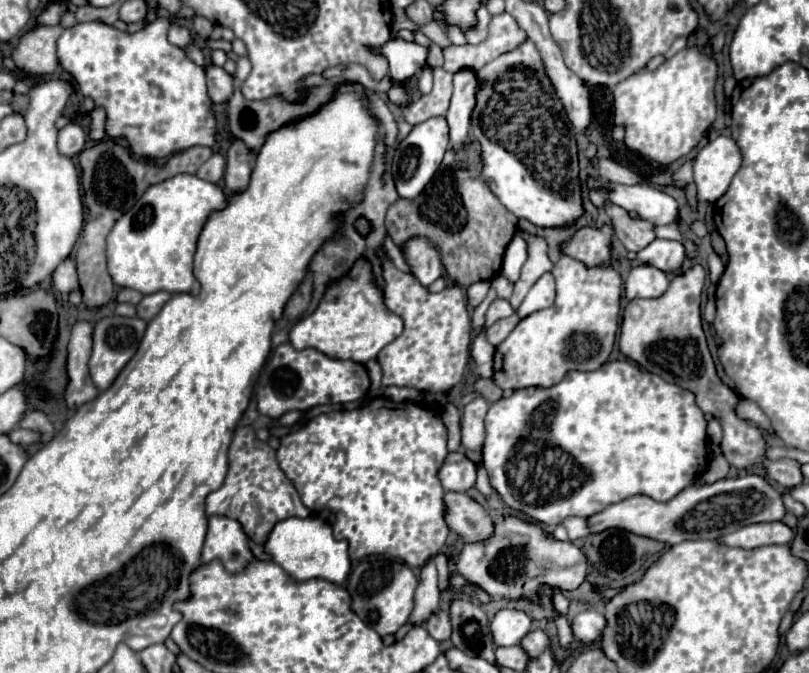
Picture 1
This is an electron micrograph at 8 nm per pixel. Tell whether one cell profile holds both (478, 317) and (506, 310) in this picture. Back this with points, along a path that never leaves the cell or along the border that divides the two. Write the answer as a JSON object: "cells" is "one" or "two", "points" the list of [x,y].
{"cells":"two","points":[[485,327],[486,311],[488,310],[490,303],[492,303],[492,301],[494,301],[494,299],[497,298]]}

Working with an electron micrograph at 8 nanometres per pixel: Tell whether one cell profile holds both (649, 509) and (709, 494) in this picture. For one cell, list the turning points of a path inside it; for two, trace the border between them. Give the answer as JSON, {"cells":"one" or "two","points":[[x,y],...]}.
{"cells":"one","points":[[680,508]]}

